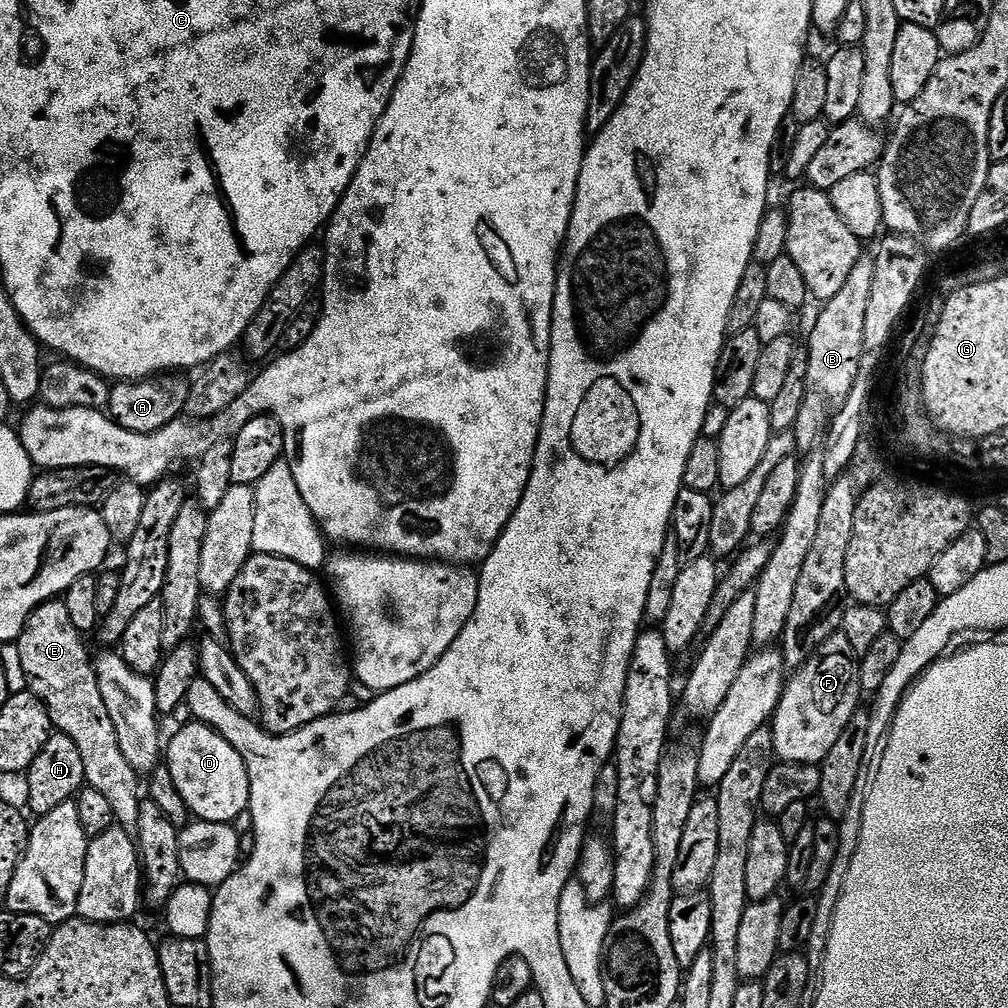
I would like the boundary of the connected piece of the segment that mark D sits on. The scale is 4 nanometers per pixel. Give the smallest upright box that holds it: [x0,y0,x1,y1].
[166,722,250,824]

